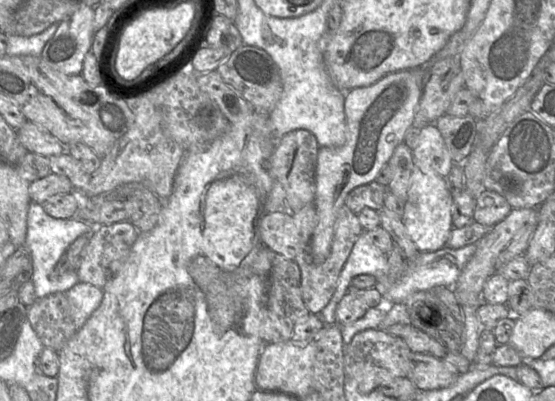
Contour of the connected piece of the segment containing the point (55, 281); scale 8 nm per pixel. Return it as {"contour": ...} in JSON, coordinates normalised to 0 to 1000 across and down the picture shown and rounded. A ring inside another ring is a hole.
{"contour":[[[56,501],[49,531],[49,581],[43,618],[50,626],[58,656],[56,701],[61,711],[65,746],[95,728],[119,728],[142,706],[135,671],[101,686],[99,666],[110,638],[141,591],[168,576],[173,566],[141,541],[105,546],[86,536],[76,511]]]}

